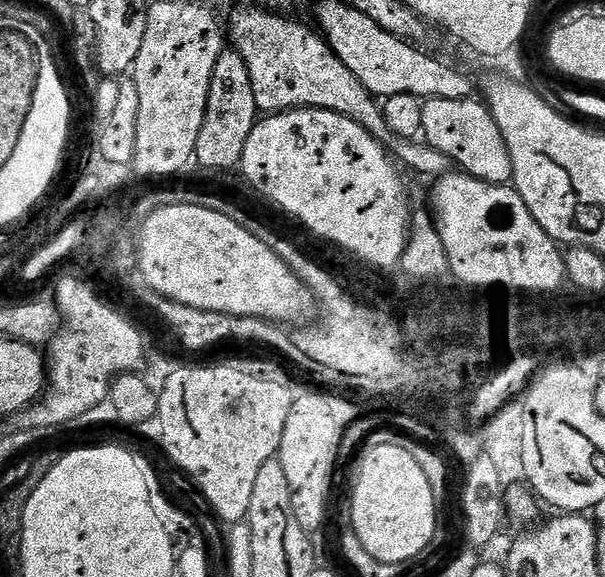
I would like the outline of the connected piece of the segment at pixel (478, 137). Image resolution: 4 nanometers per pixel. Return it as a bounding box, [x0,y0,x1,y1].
[421,99,513,186]

